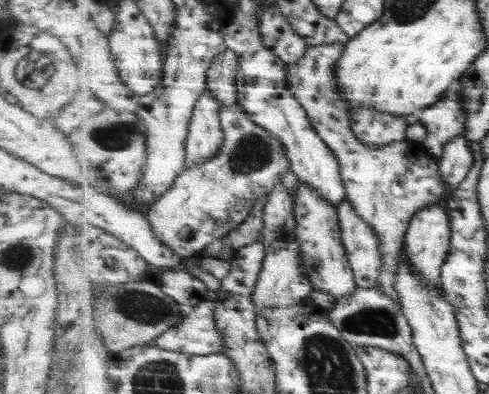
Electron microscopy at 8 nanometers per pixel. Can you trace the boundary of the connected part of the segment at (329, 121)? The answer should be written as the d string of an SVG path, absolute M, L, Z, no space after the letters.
M327 43L308 48L307 54L298 63L287 65L287 83L289 90L294 97L309 111L310 119L313 120L313 126L317 128L318 135L325 139L330 149L336 153L340 164L342 164L342 177L345 179L347 189L347 199L356 207L357 212L372 224L381 239L381 250L385 255L385 264L381 269L379 287L383 292L396 301L401 301L401 295L397 290L397 273L399 270L399 261L401 261L401 251L405 247L406 236L409 233L414 216L429 205L434 205L442 199L446 193L447 185L443 182L440 162L430 156L425 144L420 144L416 140L406 139L400 142L394 142L386 147L368 147L353 130L353 116L350 104L339 92L339 83L337 80L337 65L347 50L345 43Z

